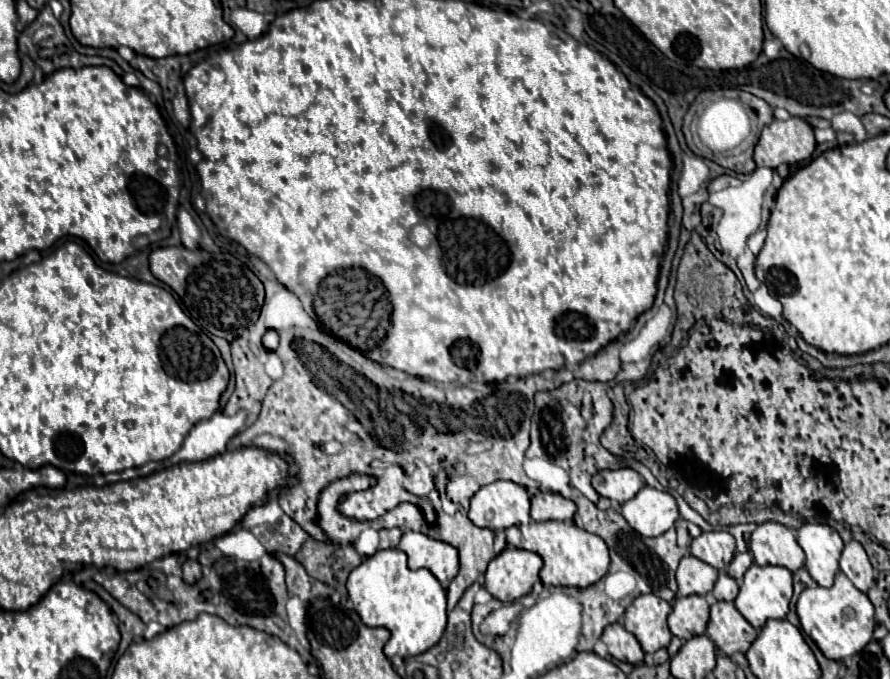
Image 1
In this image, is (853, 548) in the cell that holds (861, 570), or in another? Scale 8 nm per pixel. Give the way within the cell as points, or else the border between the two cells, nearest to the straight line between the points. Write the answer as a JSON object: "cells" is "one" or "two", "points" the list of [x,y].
{"cells":"one","points":[[858,559]]}

